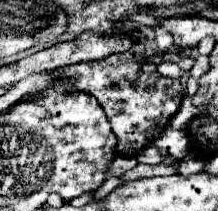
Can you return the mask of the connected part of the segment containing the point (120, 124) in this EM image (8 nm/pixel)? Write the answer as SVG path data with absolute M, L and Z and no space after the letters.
M108 57L104 61L80 63L80 65L72 65L62 71L56 71L54 77L56 81L52 87L28 93L22 97L22 101L26 101L26 97L44 97L54 89L78 89L94 95L102 105L102 109L106 111L112 131L116 135L118 143L114 147L114 153L122 157L132 157L140 149L150 145L158 137L158 133L168 125L170 117L178 111L182 101L182 89L178 79L162 77L160 73L148 75L140 69L140 63L136 59Z

